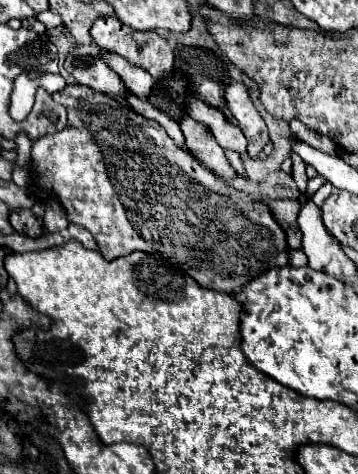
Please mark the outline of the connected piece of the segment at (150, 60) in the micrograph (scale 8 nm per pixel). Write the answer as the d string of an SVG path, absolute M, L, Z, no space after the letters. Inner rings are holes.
M106 16L106 18L98 18L90 30L92 38L96 40L96 44L104 50L114 50L118 56L126 58L130 64L134 66L140 66L144 68L146 72L152 74L152 78L156 82L160 82L160 78L164 74L168 74L172 70L172 62L174 62L174 54L172 50L168 48L166 40L158 34L158 32L138 32L138 30L132 30L130 26L122 24L120 20L116 20L116 16Z

